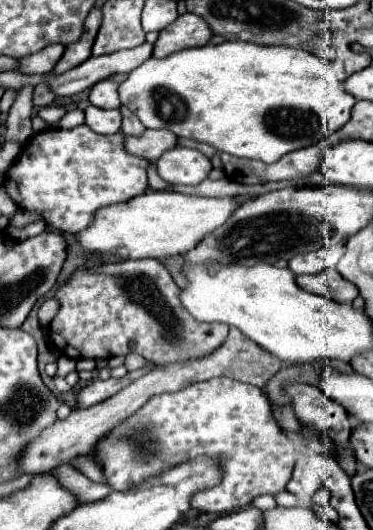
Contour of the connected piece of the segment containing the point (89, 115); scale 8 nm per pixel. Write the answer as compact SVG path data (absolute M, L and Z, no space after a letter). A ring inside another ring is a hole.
M94 105L86 107L86 125L94 131L94 133L104 133L104 135L112 135L120 129L122 123L122 115L120 109L100 109Z

